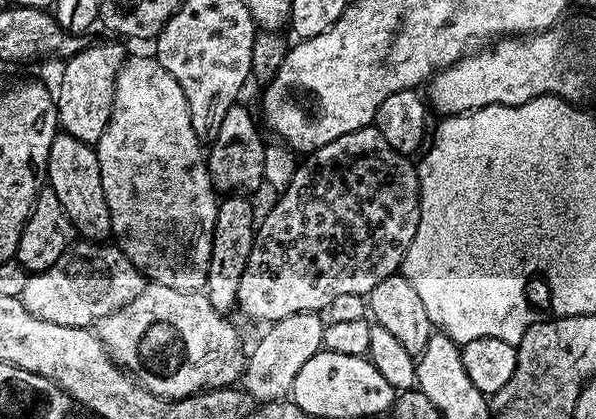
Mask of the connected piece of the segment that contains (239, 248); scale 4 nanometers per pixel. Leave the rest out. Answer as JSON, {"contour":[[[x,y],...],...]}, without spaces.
{"contour":[[[226,195],[218,202],[218,214],[212,231],[212,255],[208,263],[208,275],[204,292],[208,303],[216,311],[230,315],[235,312],[240,291],[240,278],[244,275],[244,267],[248,267],[248,255],[252,255],[256,216],[250,206],[249,196]]]}

